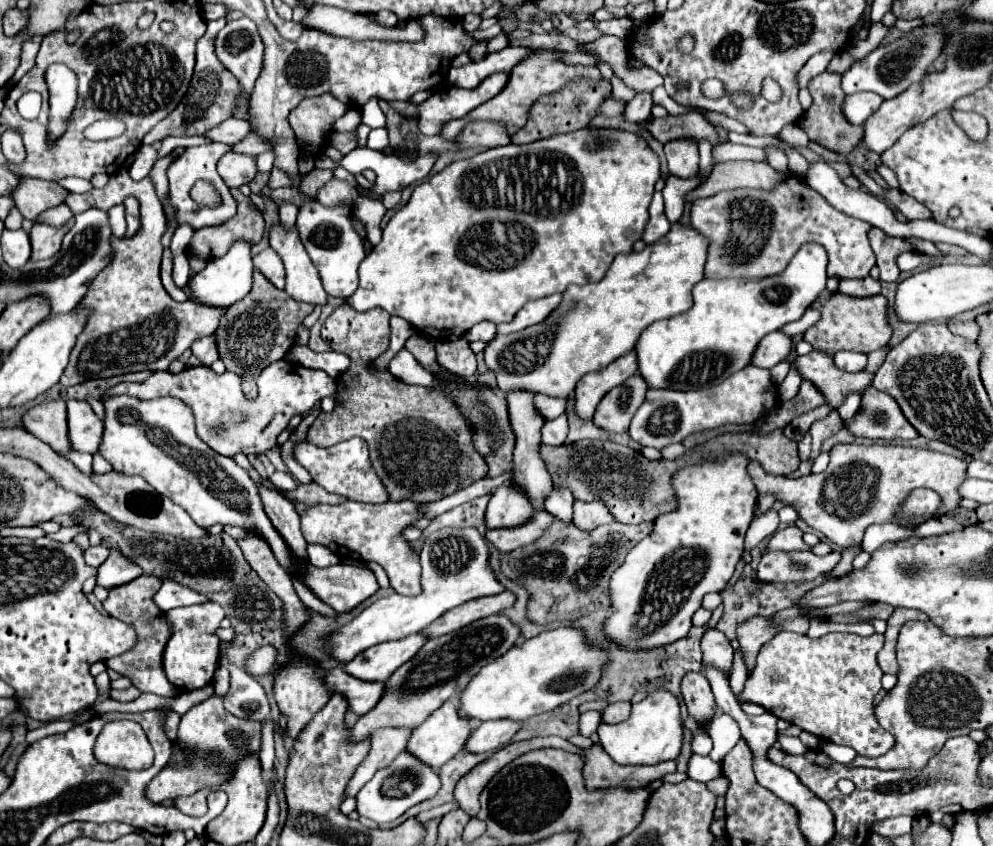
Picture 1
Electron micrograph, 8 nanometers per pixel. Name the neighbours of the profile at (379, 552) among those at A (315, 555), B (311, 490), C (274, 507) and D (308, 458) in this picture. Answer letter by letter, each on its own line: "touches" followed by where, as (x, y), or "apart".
A: touches (327, 547)
B: touches (318, 503)
C: touches (299, 521)
D: touches (367, 502)

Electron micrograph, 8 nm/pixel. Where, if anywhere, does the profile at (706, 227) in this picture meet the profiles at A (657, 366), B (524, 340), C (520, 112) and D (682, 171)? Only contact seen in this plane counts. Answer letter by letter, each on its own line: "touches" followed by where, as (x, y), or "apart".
A: touches (783, 270)
B: touches (707, 246)
C: apart
D: apart

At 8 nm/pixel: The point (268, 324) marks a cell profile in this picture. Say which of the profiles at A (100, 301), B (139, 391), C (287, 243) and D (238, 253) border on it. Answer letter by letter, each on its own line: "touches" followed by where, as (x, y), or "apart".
A: touches (218, 323)
B: touches (255, 379)
C: touches (298, 299)
D: touches (248, 291)

